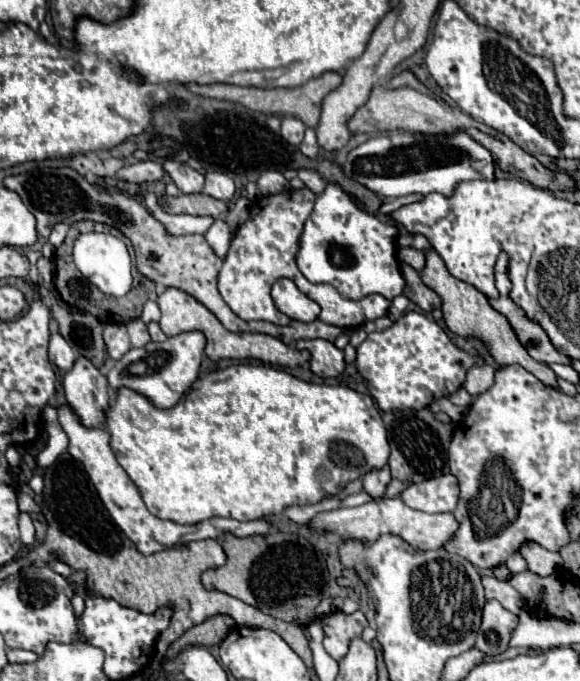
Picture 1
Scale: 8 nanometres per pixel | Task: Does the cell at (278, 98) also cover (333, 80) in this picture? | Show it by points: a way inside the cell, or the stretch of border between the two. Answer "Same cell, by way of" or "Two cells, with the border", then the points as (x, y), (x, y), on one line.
Same cell, by way of (306, 91)

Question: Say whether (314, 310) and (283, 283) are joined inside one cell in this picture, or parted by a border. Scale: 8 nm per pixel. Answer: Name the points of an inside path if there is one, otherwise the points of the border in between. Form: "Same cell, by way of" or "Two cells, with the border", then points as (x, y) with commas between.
Same cell, by way of (300, 306), (292, 295)

